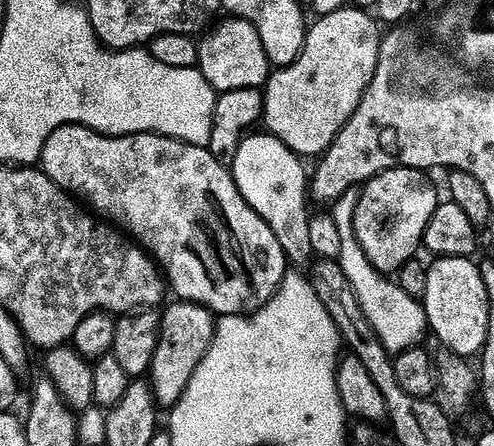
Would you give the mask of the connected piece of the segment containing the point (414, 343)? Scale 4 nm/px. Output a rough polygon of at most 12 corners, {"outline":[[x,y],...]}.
{"outline":[[360,189],[331,208],[342,269],[359,270],[365,316],[392,356],[428,333],[422,301],[375,270],[355,234]]}

